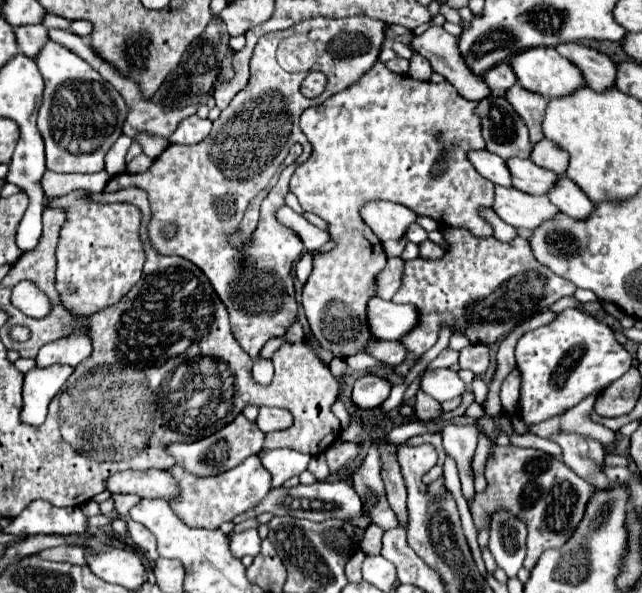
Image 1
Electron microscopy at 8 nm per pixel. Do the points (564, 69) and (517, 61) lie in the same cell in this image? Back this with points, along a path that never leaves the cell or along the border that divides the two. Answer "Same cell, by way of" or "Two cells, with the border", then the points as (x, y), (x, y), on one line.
Same cell, by way of (554, 67)

